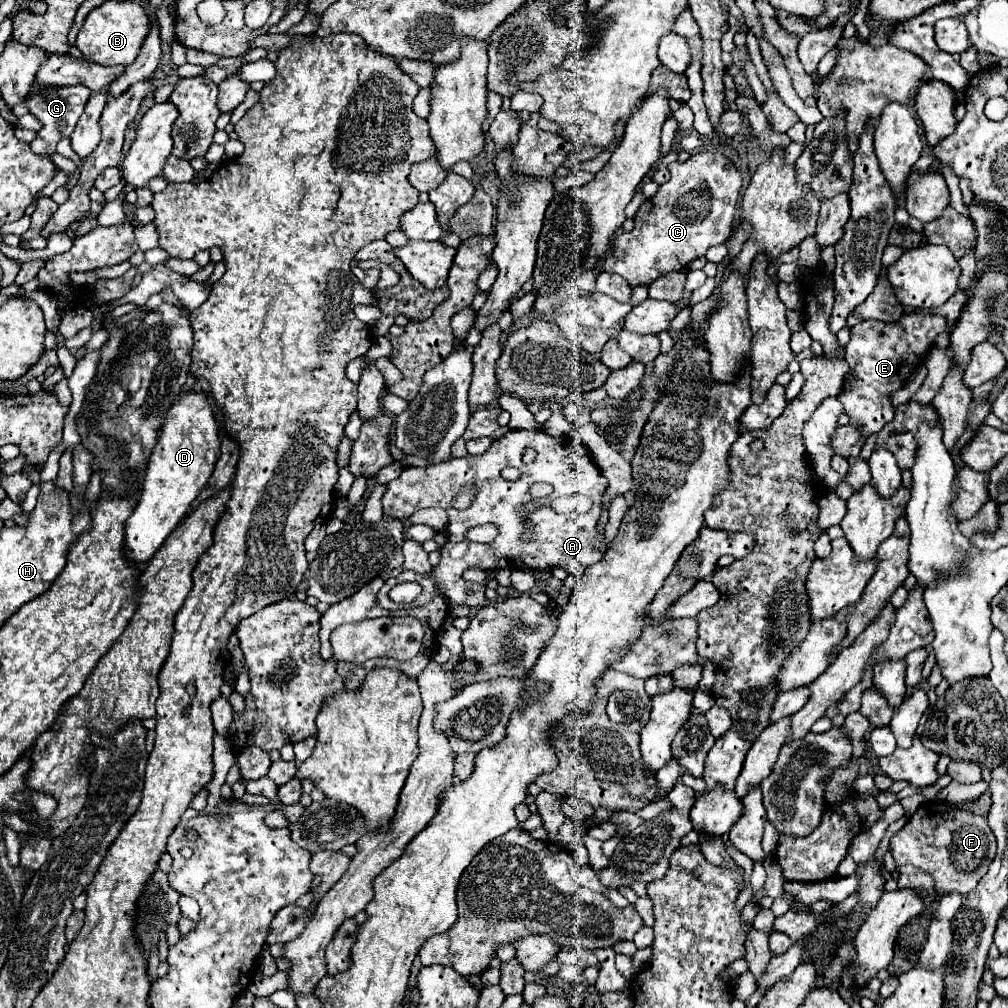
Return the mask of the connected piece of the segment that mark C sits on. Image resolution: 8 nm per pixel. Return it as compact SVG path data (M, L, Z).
M704 150L692 154L686 162L672 162L670 180L640 206L633 218L634 228L614 238L612 254L604 258L602 268L620 274L630 288L648 286L664 274L686 270L710 246L724 244L730 238L740 188L740 172L722 152Z

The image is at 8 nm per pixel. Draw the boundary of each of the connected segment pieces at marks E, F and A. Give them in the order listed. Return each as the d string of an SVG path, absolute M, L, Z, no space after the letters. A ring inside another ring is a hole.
M908 312L896 324L888 324L888 322L880 322L880 320L864 320L850 330L850 342L846 344L846 362L850 364L854 378L850 382L850 388L842 390L842 394L838 394L838 398L844 404L844 412L850 416L850 424L860 424L864 428L864 438L882 430L884 424L888 424L894 418L894 408L888 402L888 394L902 388L908 382L916 364L924 362L928 350L936 342L936 336L940 336L946 330L946 326L948 326L948 320L940 314Z
M932 800L922 804L906 826L892 836L890 848L896 866L914 864L924 872L930 872L934 878L934 890L938 894L956 892L966 896L988 872L988 866L996 856L996 838L988 826L988 816L974 814L972 810L958 808L956 804ZM938 830L946 830L946 846L940 846Z
M510 430L502 438L494 440L492 446L480 454L480 456L464 456L464 458L452 458L440 464L432 464L426 468L406 466L402 474L388 482L388 488L382 496L384 516L406 520L412 512L420 508L442 508L448 512L448 542L440 550L440 562L434 566L428 574L416 574L416 572L400 572L398 576L386 580L386 586L394 586L400 582L418 582L422 586L422 594L412 602L404 604L404 610L424 606L434 596L442 596L452 608L454 606L470 606L470 608L482 608L486 604L484 584L468 582L462 578L462 572L468 568L480 568L480 570L502 570L502 568L520 568L520 570L552 570L562 568L568 575L580 581L584 570L600 561L605 552L606 544L602 542L602 536L598 532L598 520L602 512L600 494L608 488L608 480L598 472L592 456L582 448L582 442L572 436L550 436L544 430ZM532 448L536 450L534 462L526 464L522 460L524 450ZM514 466L522 472L520 480L508 482L500 476L502 468ZM534 482L548 482L554 486L554 492L546 498L534 500L528 490ZM464 486L476 488L476 498L472 504L464 510L456 510L452 506L456 494L462 492ZM528 502L540 504L534 512L528 514L528 520L534 524L536 538L530 544L522 544L518 540L518 532L522 530L522 512L520 508ZM492 522L498 526L500 534L490 544L478 544L468 542L468 552L460 560L452 560L448 556L448 550L456 542L466 540L466 532L478 524Z

